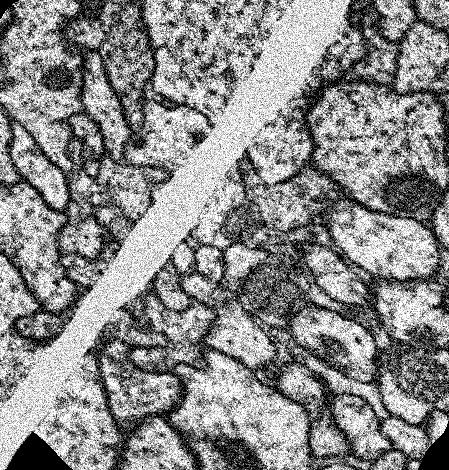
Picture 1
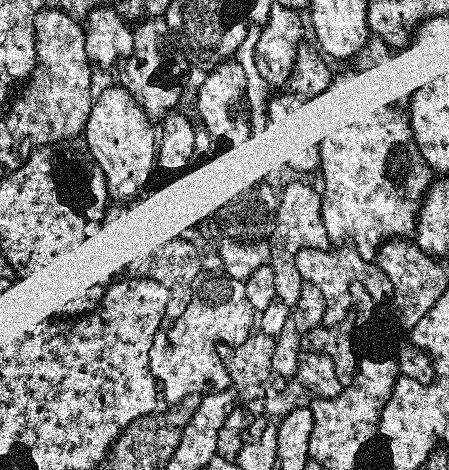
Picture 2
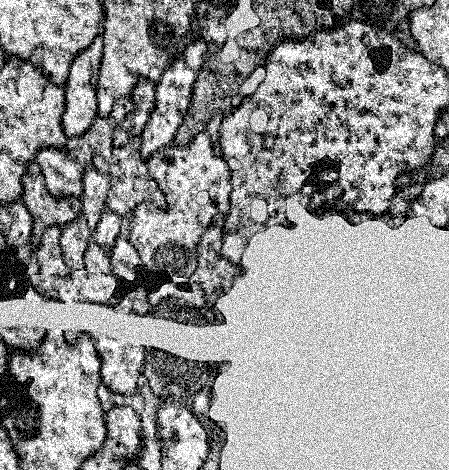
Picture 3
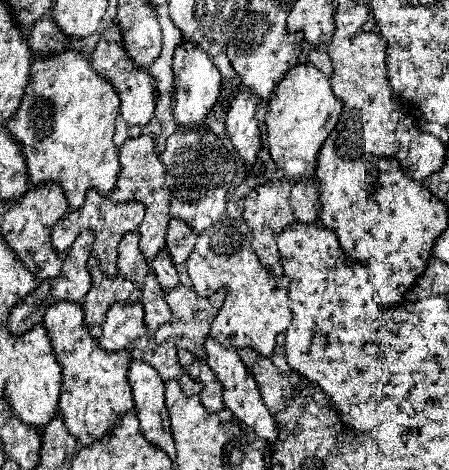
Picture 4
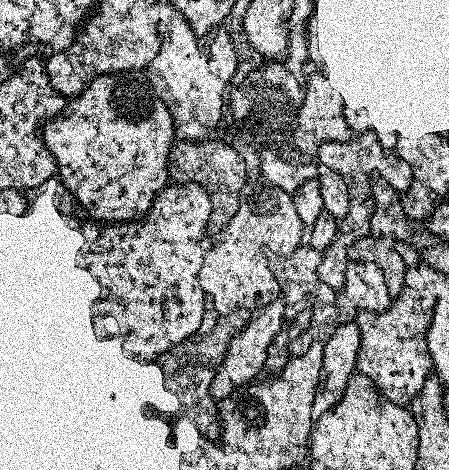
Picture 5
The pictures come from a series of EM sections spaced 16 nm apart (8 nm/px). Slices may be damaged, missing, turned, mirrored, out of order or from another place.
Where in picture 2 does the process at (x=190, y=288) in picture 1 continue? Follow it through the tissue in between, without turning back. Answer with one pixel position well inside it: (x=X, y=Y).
(x=299, y=224)

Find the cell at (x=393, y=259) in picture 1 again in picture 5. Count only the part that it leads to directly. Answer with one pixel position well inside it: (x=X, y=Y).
(x=188, y=75)

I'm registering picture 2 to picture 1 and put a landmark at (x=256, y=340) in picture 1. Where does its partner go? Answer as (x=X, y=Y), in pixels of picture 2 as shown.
(x=294, y=203)

